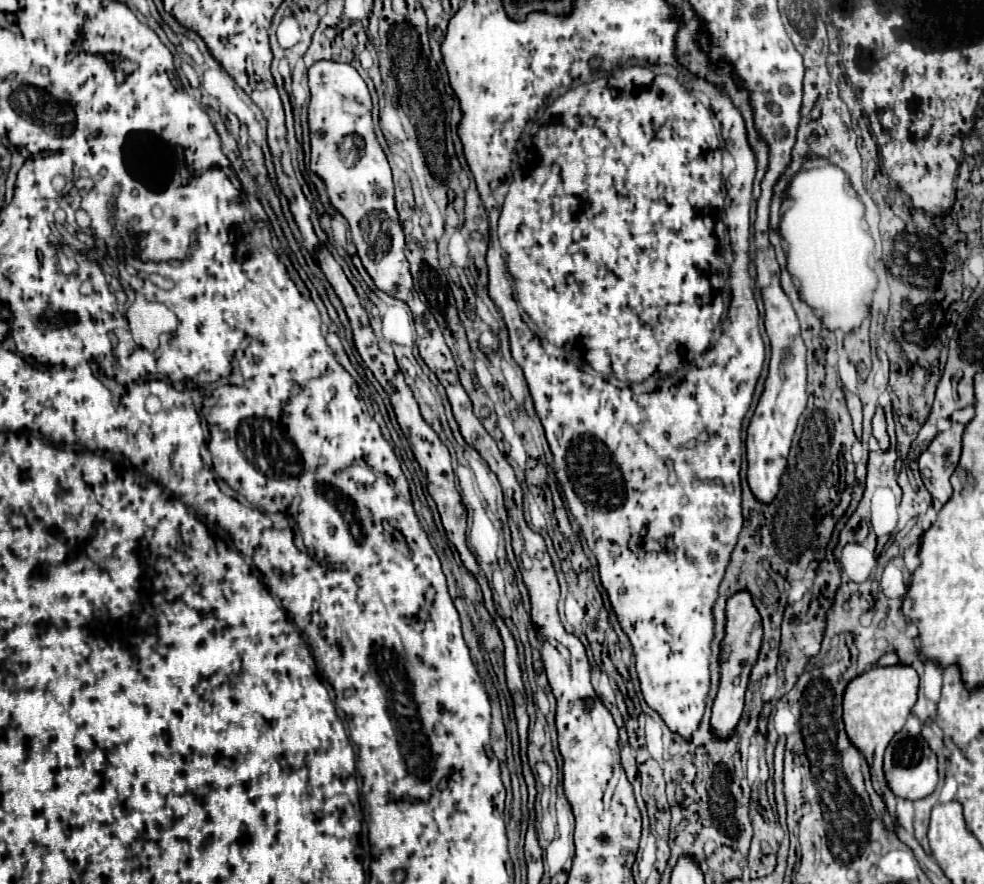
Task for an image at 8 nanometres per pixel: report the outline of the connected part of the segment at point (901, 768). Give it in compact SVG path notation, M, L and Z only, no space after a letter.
M895 736L885 752L885 760L883 760L883 772L885 772L885 780L887 786L891 788L891 792L899 798L907 798L907 800L921 800L925 796L929 796L939 780L937 774L937 756L929 750L927 742L917 736Z

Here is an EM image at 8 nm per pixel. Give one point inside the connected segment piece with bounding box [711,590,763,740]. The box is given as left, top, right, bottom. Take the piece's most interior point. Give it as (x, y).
(743, 632)

